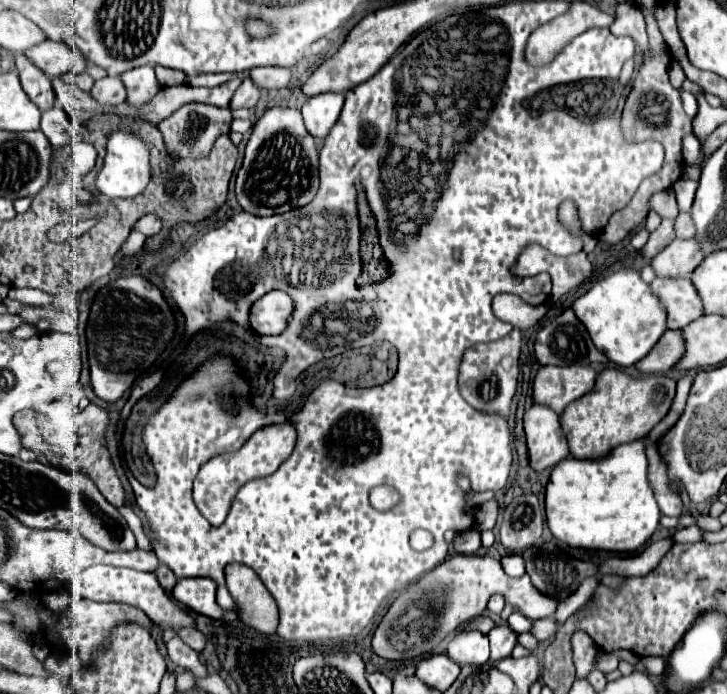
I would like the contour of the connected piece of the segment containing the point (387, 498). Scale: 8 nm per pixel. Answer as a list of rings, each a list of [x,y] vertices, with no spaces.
[[[376,487],[370,493],[370,503],[376,509],[390,509],[390,505],[398,503],[398,493],[392,487]]]

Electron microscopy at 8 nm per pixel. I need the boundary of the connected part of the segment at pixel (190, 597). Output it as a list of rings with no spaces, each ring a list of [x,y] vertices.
[[[194,577],[194,579],[180,579],[174,587],[176,599],[190,607],[196,613],[202,613],[212,619],[222,621],[236,621],[238,615],[234,611],[224,611],[218,607],[214,595],[216,595],[216,581],[208,577]]]

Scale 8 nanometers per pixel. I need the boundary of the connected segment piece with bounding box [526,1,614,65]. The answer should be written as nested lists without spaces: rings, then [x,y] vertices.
[[[574,1],[568,13],[556,17],[556,21],[538,27],[536,33],[530,35],[526,57],[528,61],[532,61],[532,65],[544,65],[544,61],[556,57],[556,53],[582,31],[590,27],[610,27],[612,21],[614,17],[600,11],[598,7]]]

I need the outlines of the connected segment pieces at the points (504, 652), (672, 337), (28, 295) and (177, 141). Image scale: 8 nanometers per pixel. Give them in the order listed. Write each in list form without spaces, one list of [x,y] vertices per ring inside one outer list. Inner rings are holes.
[[[496,625],[490,633],[488,633],[488,639],[490,639],[490,649],[492,649],[492,655],[490,655],[490,661],[500,661],[504,657],[510,657],[514,645],[516,645],[516,633],[508,627],[508,625]]]
[[[668,331],[664,333],[664,337],[660,339],[660,345],[656,345],[656,349],[652,349],[652,353],[648,353],[648,357],[644,357],[644,361],[640,361],[638,371],[642,373],[666,373],[670,371],[680,357],[684,357],[686,353],[686,339],[682,335],[682,331]]]
[[[10,289],[8,297],[26,305],[52,305],[56,299],[54,295],[48,295],[48,293],[44,295],[42,291],[36,291],[36,289]]]
[[[186,103],[178,111],[174,111],[168,119],[158,123],[158,129],[162,131],[166,147],[172,157],[200,159],[210,153],[218,135],[230,131],[230,121],[232,121],[230,109],[220,109],[214,105],[204,105],[204,103]]]

